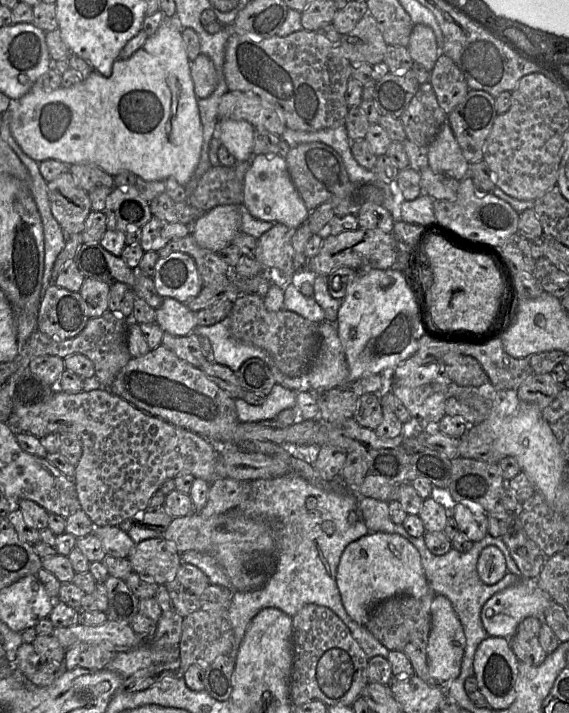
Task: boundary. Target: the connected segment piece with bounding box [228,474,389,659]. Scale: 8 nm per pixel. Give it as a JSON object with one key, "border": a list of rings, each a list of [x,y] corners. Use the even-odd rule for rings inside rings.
{"border":[[[292,474],[249,482],[248,498],[234,509],[244,514],[276,519],[281,525],[278,525],[274,573],[259,590],[235,591],[228,607],[234,634],[234,643],[230,651],[232,659],[236,659],[250,622],[262,609],[277,608],[293,618],[307,604],[325,606],[332,610],[348,627],[368,659],[375,656],[387,659],[389,650],[365,626],[356,623],[346,612],[336,582],[337,567],[345,547],[369,534],[358,509],[359,501],[360,496],[351,491],[325,491]],[[351,511],[355,511],[358,517],[358,521],[354,524],[347,521]],[[324,522],[332,522],[334,527],[332,534],[327,534],[323,530]]]}

